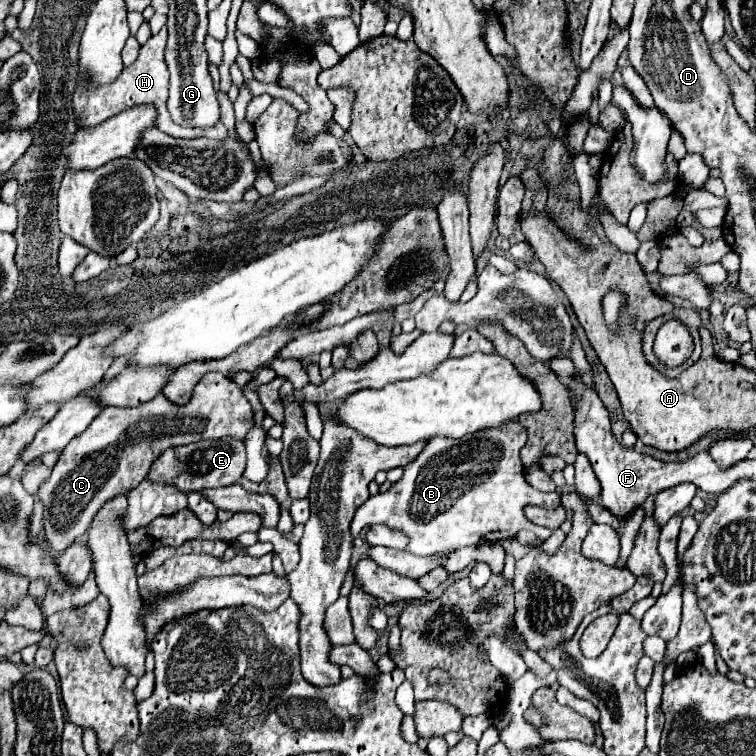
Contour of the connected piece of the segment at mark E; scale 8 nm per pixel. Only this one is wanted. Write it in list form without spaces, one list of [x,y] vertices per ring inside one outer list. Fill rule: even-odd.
[[[225,436],[221,440],[201,440],[181,448],[169,448],[169,452],[163,452],[153,462],[153,468],[147,478],[151,482],[175,486],[181,492],[195,492],[201,488],[219,488],[219,486],[231,486],[239,482],[245,470],[245,462],[247,462],[245,442]]]

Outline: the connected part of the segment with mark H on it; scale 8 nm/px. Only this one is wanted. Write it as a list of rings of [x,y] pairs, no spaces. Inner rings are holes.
[[[163,26],[159,30],[159,34],[151,36],[139,50],[139,56],[137,60],[131,64],[131,66],[125,66],[121,70],[121,76],[111,82],[111,84],[105,84],[105,86],[91,86],[85,76],[81,78],[77,74],[77,86],[75,86],[75,94],[73,94],[73,110],[75,110],[75,122],[77,122],[77,128],[87,128],[87,126],[97,126],[101,122],[105,122],[107,118],[123,112],[123,110],[129,110],[133,106],[139,106],[139,104],[151,104],[155,106],[157,110],[157,120],[155,120],[155,126],[173,136],[173,138],[199,138],[199,136],[207,136],[207,138],[225,138],[227,136],[227,128],[217,122],[215,126],[209,126],[209,128],[185,128],[185,126],[179,126],[171,120],[169,112],[166,107],[169,92],[169,71],[167,64],[165,64],[165,58],[163,58],[163,50],[165,50],[165,42],[167,42],[167,26]]]

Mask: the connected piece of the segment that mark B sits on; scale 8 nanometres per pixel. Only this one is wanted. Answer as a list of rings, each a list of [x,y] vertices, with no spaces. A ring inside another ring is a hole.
[[[517,420],[463,438],[431,438],[425,452],[421,452],[413,464],[405,466],[403,478],[395,482],[391,490],[371,496],[355,512],[351,536],[357,538],[363,528],[387,524],[409,536],[407,550],[417,556],[429,556],[485,540],[501,540],[503,536],[513,538],[519,530],[531,530],[539,538],[549,538],[553,530],[527,520],[523,508],[529,505],[556,508],[561,504],[561,494],[539,492],[525,480],[519,458],[519,450],[525,442],[527,430]],[[473,468],[479,474],[479,482],[467,474],[473,474]]]

